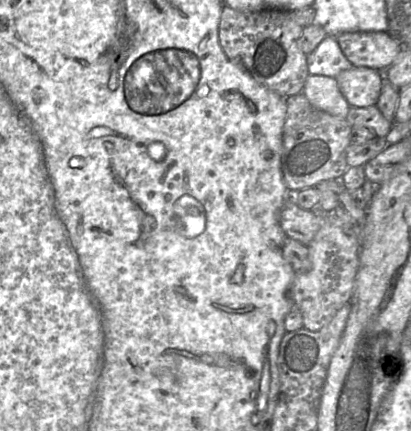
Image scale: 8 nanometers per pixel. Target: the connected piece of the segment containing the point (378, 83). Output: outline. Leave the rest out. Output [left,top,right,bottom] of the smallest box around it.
[335,66,383,107]

